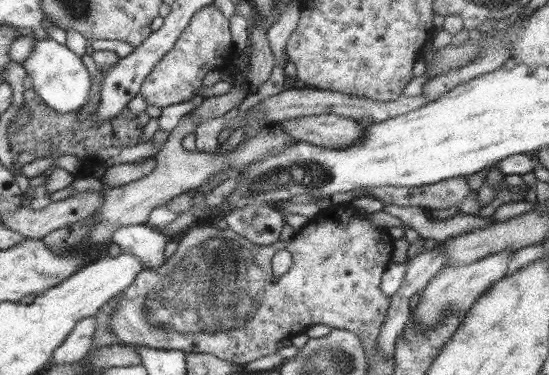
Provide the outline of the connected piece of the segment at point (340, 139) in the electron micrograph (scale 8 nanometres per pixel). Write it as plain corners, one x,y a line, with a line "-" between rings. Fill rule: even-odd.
338,114
300,116
278,124
282,124
285,133
297,142
331,149
341,149
358,142
365,131
357,121

